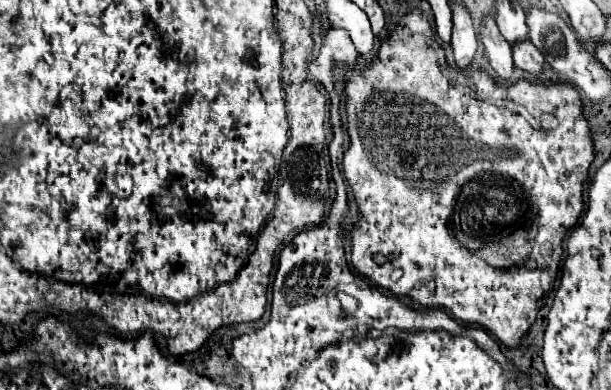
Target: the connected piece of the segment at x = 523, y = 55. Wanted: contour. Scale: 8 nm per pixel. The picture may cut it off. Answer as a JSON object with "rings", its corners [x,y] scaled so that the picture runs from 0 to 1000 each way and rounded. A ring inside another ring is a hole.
{"rings":[[[854,103],[854,108],[841,108],[838,113],[838,144],[841,144],[841,164],[854,179],[864,179],[867,190],[884,190],[887,179],[887,133],[881,133],[881,123],[867,108],[867,103]]]}

